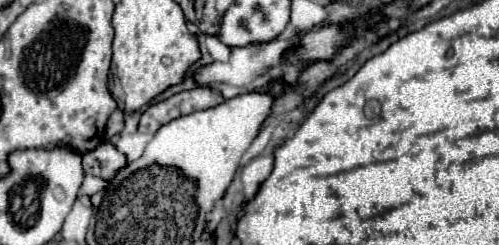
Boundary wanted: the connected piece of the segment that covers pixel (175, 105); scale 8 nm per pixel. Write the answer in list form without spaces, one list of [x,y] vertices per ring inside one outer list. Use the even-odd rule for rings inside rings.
[[[197,87],[193,91],[183,91],[177,93],[161,103],[151,105],[143,115],[141,115],[141,123],[139,123],[139,133],[147,133],[147,135],[155,135],[157,129],[177,117],[185,117],[189,113],[195,111],[205,111],[215,107],[217,103],[221,103],[223,97],[215,95],[209,87]]]

